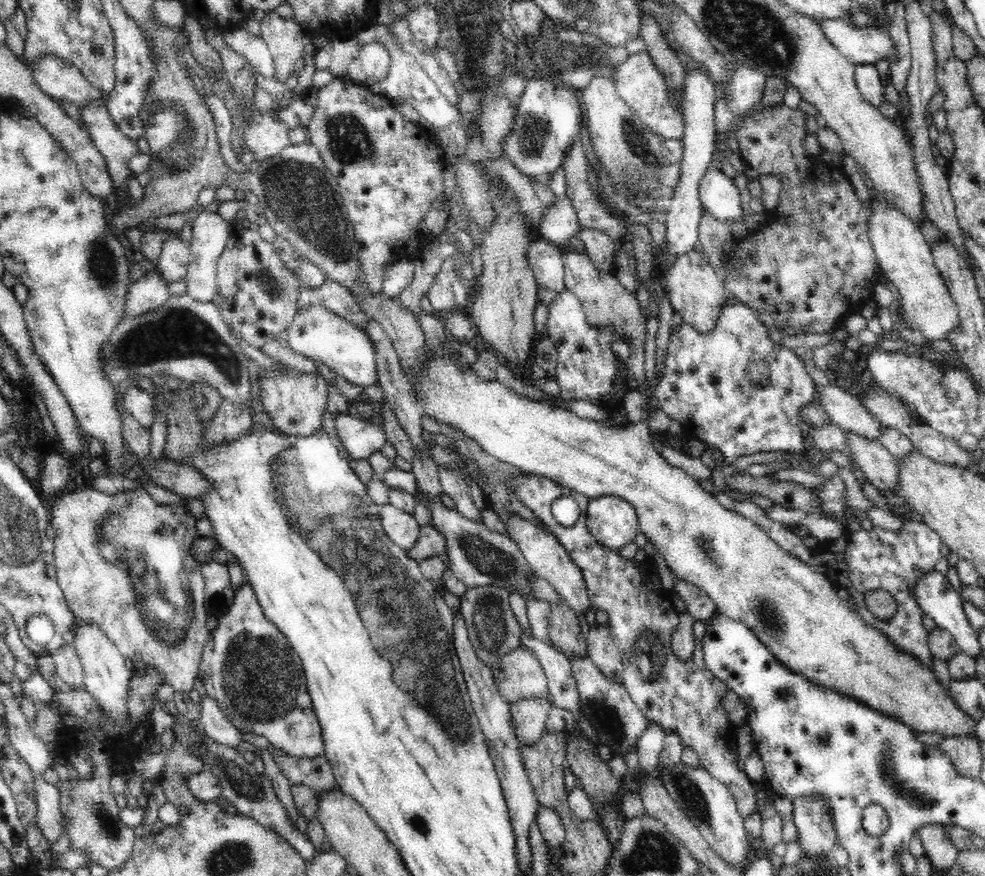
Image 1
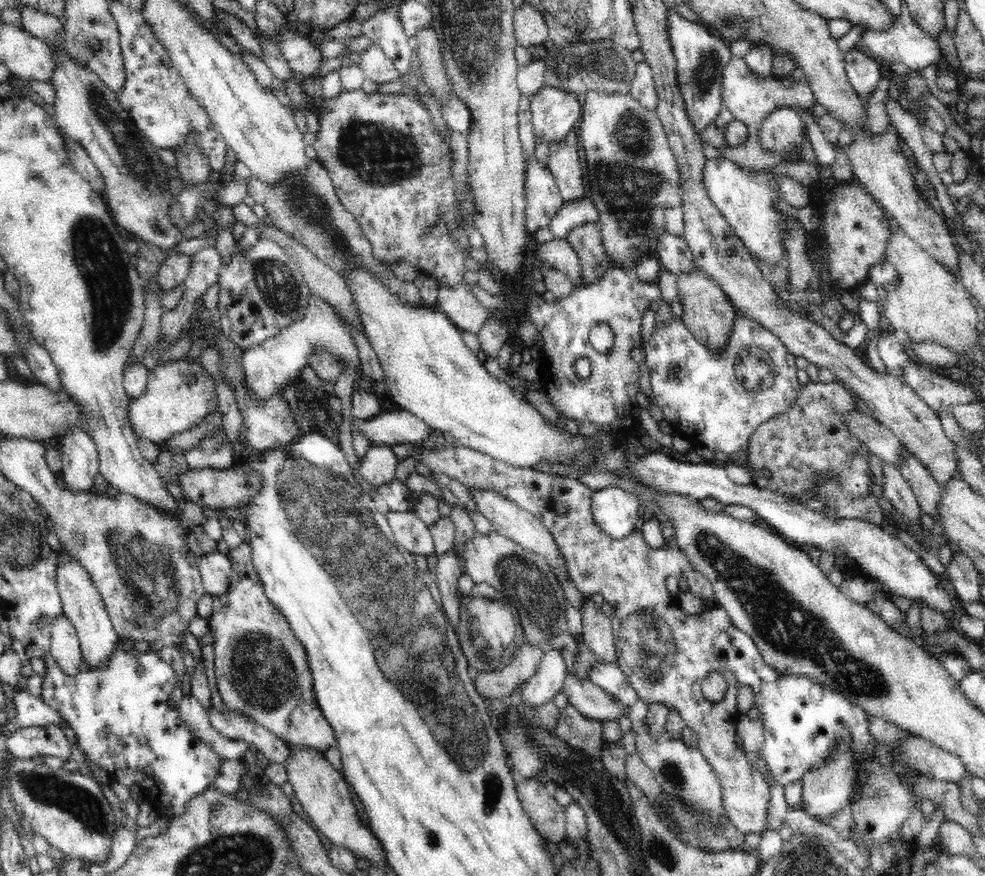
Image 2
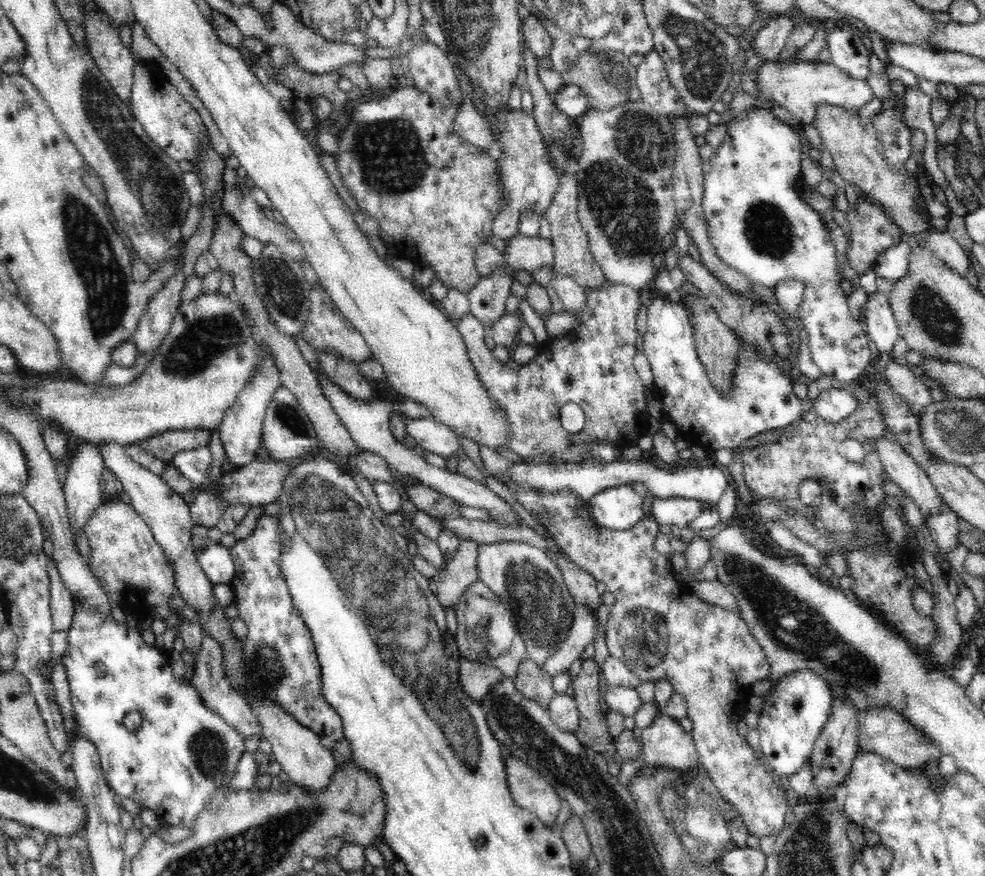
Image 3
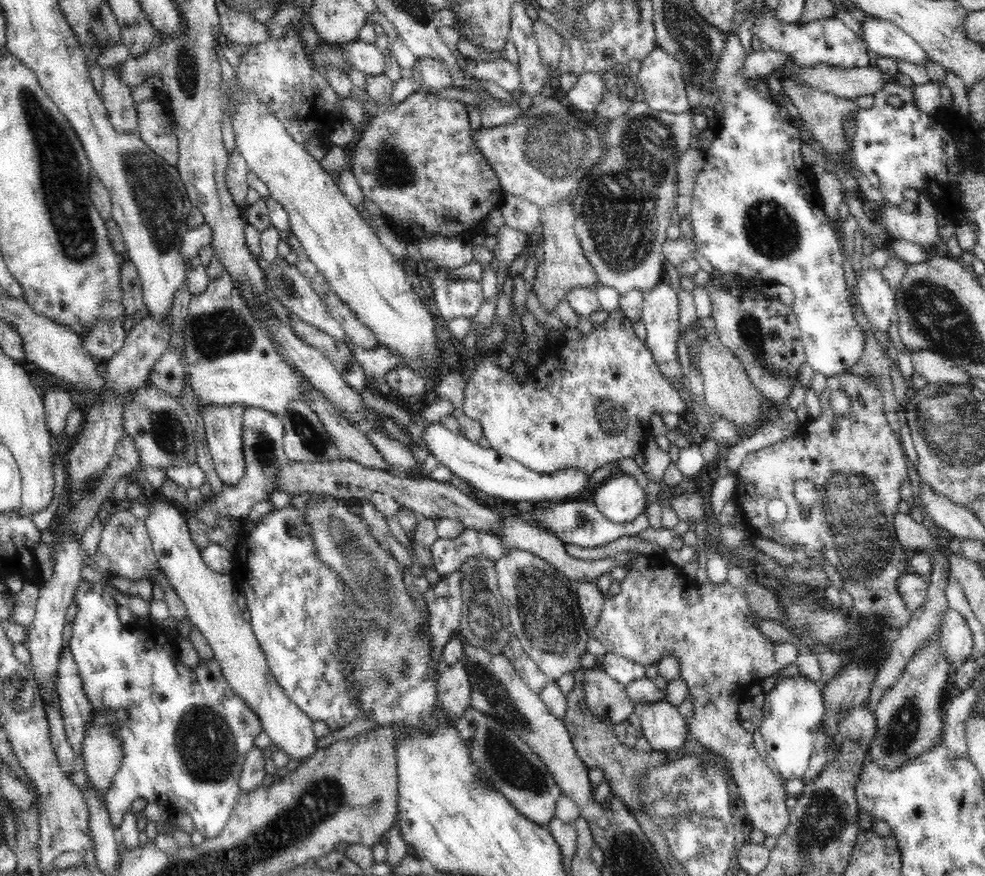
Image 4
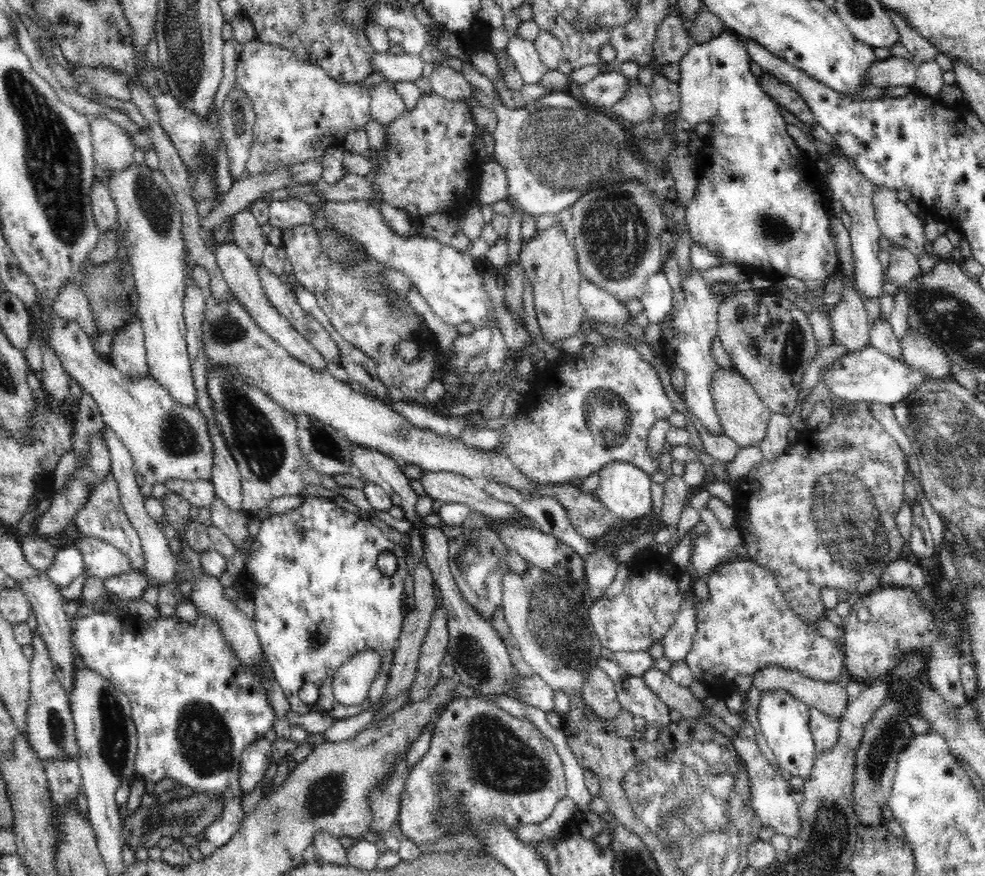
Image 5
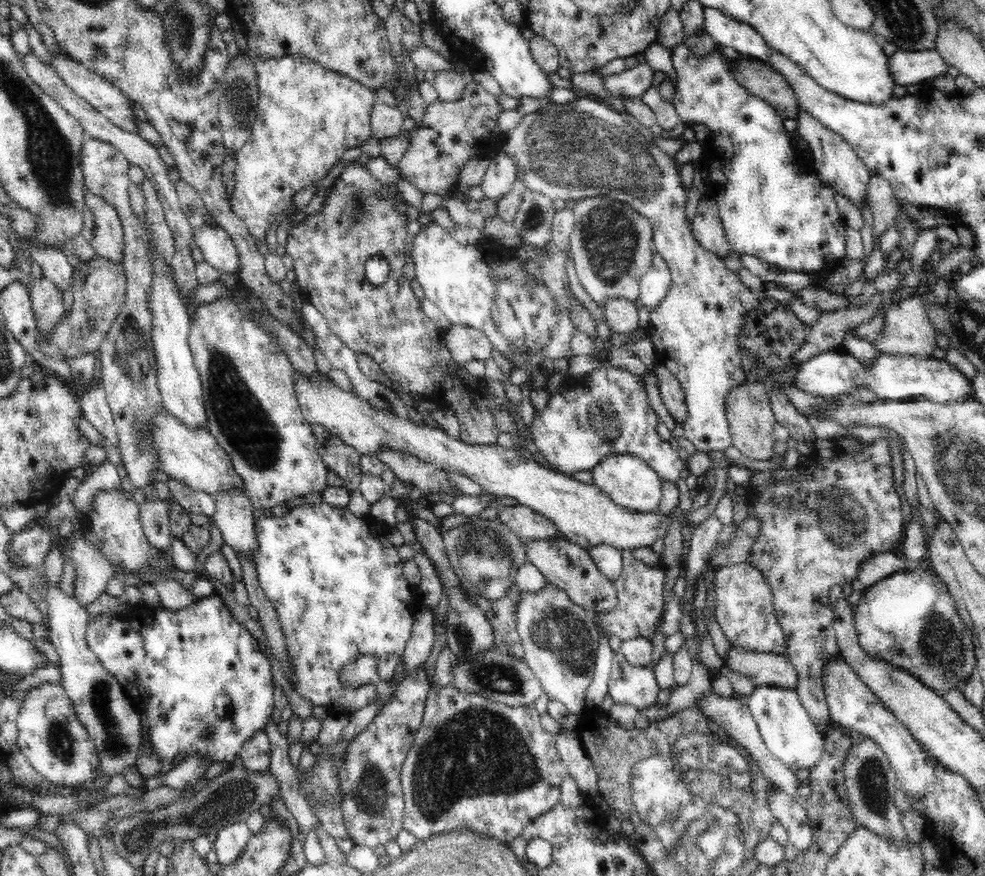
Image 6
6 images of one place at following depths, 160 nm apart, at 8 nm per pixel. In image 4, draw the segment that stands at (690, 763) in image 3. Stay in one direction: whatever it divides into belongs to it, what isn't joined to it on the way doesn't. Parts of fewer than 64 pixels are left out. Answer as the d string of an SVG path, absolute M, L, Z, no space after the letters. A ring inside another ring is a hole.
M666 701L639 702L633 707L644 730L644 737L654 751L675 751L686 744L689 731L678 707Z

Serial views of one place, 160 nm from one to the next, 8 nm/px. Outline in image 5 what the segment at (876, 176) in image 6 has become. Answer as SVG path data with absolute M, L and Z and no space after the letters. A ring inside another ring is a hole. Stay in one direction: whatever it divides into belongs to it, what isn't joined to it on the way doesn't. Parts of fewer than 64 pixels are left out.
M875 187L873 205L878 226L886 238L908 248L916 257L923 254L927 240L926 221L918 219L906 207L906 202L898 198L897 191Z

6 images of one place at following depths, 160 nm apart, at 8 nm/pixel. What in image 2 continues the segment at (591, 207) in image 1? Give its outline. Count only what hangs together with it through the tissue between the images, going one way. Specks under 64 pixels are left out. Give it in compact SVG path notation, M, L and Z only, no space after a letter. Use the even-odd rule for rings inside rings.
M578 131L567 132L559 142L547 145L550 151L548 168L554 175L564 202L588 197L582 184L582 166L578 162Z

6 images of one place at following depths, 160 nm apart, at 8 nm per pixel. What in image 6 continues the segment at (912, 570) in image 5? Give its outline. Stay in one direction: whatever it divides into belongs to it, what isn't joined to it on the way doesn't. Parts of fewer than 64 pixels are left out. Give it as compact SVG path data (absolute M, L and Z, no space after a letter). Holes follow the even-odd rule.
M898 551L881 552L878 555L867 556L859 568L857 579L866 588L877 584L879 580L888 578L897 572L906 570L911 565L906 564L900 557Z

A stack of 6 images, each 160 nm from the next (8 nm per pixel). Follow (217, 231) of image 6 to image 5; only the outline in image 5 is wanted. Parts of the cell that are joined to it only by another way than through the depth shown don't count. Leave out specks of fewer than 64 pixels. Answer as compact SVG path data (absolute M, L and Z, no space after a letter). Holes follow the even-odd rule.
M224 241L220 246L214 246L217 265L221 268L224 280L228 283L233 296L247 309L256 324L266 334L270 335L282 348L288 351L296 360L306 364L316 371L327 371L327 360L282 316L264 294L257 268L250 258L236 243Z

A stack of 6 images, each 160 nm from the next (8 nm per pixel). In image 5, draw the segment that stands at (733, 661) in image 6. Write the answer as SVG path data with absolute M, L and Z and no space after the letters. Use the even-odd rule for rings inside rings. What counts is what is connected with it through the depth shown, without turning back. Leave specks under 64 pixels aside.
M778 666L761 668L753 676L753 685L761 692L786 690L804 704L815 706L832 719L843 718L847 710L848 694L840 682L824 682L808 678L795 670Z

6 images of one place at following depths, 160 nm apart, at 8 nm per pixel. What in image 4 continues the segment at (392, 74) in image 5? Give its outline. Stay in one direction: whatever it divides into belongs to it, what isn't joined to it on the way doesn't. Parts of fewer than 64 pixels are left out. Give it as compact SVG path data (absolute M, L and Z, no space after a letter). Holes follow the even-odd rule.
M351 41L341 44L341 52L354 68L361 70L367 76L378 76L386 72L385 55L378 51L374 43Z

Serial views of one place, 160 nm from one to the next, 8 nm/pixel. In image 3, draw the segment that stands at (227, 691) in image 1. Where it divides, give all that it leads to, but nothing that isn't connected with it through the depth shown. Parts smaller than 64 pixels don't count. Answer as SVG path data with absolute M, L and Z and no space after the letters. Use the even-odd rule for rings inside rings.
M261 516L254 532L229 548L235 562L235 575L228 584L234 592L232 604L248 628L248 634L242 640L242 651L250 682L238 689L247 691L254 687L258 695L272 699L280 710L288 712L296 722L316 735L339 742L344 727L340 715L321 695L320 663L312 644L312 633L293 607L288 584L281 578L277 566L282 541L284 536L280 535L277 521L272 516Z

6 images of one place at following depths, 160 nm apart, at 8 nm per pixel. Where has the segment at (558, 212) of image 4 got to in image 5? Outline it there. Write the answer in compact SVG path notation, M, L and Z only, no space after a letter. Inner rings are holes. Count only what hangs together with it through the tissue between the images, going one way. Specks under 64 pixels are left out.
M558 216L549 228L538 231L528 243L521 244L520 262L533 287L533 301L542 336L549 343L578 335L580 326L587 317L586 309L578 300L578 290L582 274L578 266L578 256L574 245L568 243L564 227Z

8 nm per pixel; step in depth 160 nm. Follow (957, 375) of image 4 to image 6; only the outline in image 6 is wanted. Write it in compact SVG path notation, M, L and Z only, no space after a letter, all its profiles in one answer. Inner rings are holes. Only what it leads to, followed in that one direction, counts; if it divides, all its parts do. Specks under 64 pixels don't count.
M920 294L890 305L885 312L884 328L881 335L871 342L877 352L900 356L932 357L932 350L937 346L934 337L936 331L924 308L926 305L922 303Z

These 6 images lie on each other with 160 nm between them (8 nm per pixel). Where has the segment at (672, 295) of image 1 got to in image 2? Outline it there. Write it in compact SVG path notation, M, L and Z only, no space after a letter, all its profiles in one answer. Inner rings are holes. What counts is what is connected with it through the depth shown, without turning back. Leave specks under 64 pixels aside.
M700 266L690 269L689 272L677 273L677 275L677 298L683 304L681 319L684 324L700 344L707 346L712 352L722 350L732 334L737 308L722 292L719 284L716 284L716 281L712 280Z

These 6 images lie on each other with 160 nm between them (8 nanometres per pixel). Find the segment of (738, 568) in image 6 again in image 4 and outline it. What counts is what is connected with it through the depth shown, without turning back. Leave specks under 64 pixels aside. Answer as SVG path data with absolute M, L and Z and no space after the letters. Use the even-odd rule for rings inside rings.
M646 554L636 555L623 566L627 573L620 582L622 590L620 594L605 600L596 626L590 634L604 645L606 652L623 656L644 667L652 662L658 664L666 653L676 655L676 659L680 661L680 678L690 688L690 699L694 700L694 716L686 718L687 724L690 724L687 726L689 736L702 748L706 746L728 760L738 796L750 814L753 827L767 837L779 837L784 834L789 823L790 808L786 805L786 799L790 794L784 787L785 781L777 775L769 761L764 760L758 753L753 734L742 727L738 720L738 706L744 699L751 698L752 683L759 682L788 664L794 664L798 656L798 646L790 641L774 643L766 638L756 625L759 618L750 608L746 596L727 580L718 585L708 579L702 586L696 586L682 568L670 560Z

